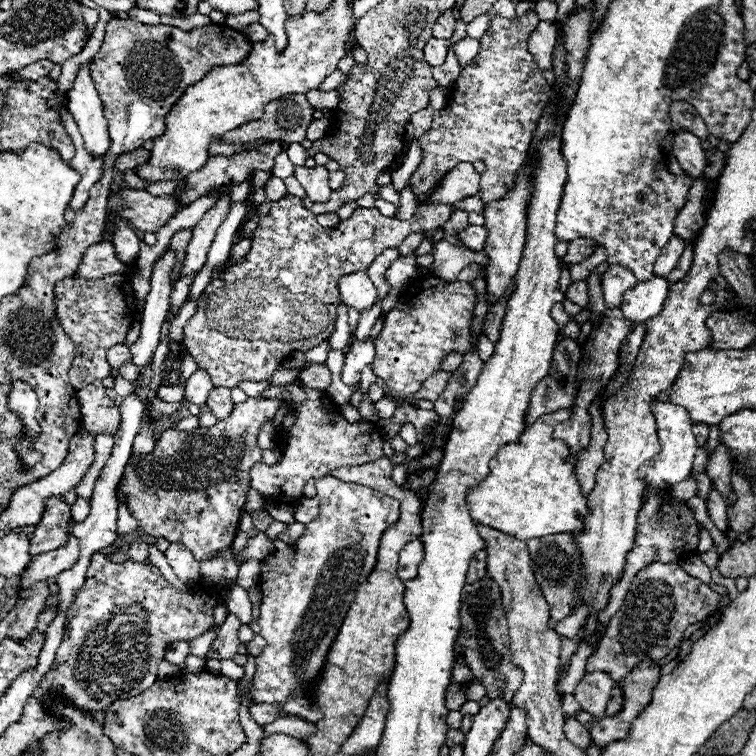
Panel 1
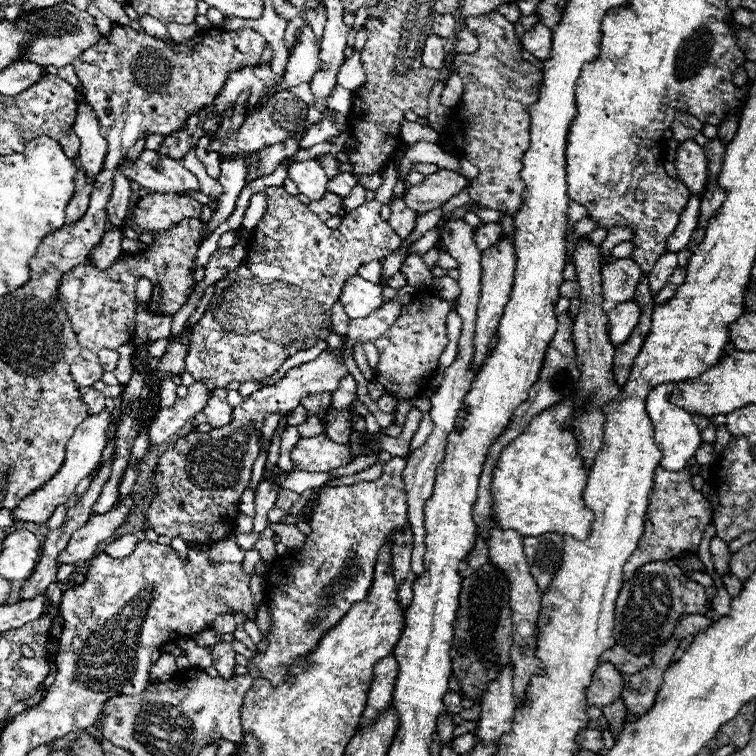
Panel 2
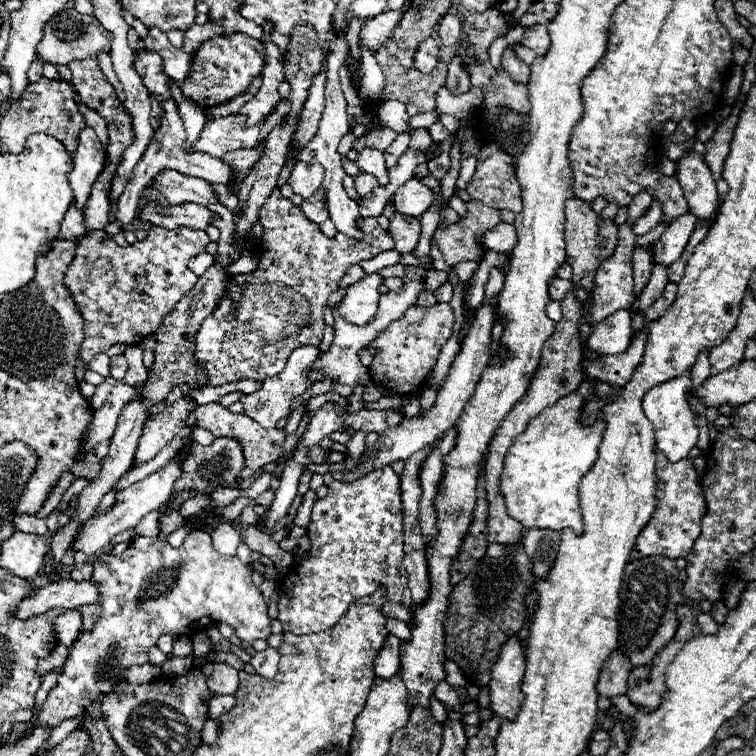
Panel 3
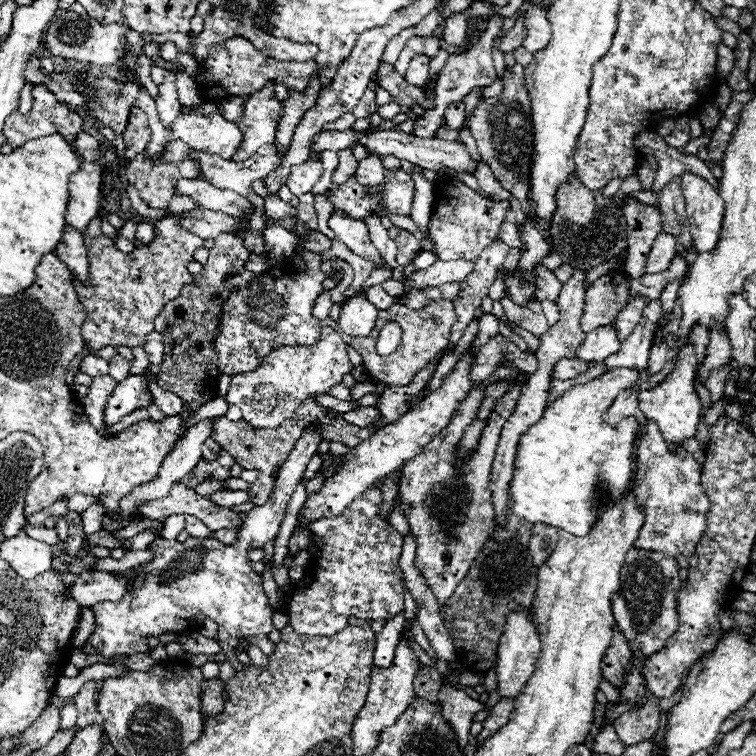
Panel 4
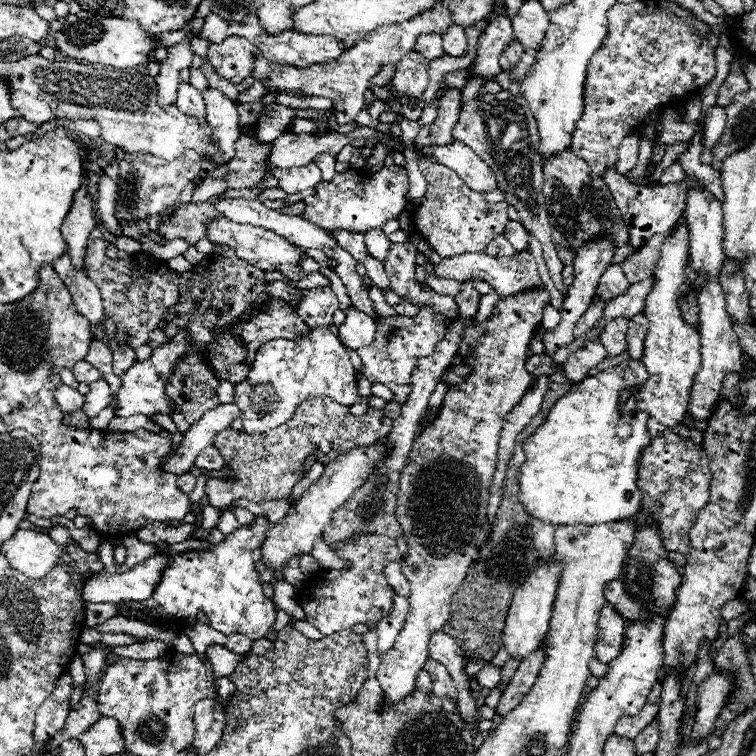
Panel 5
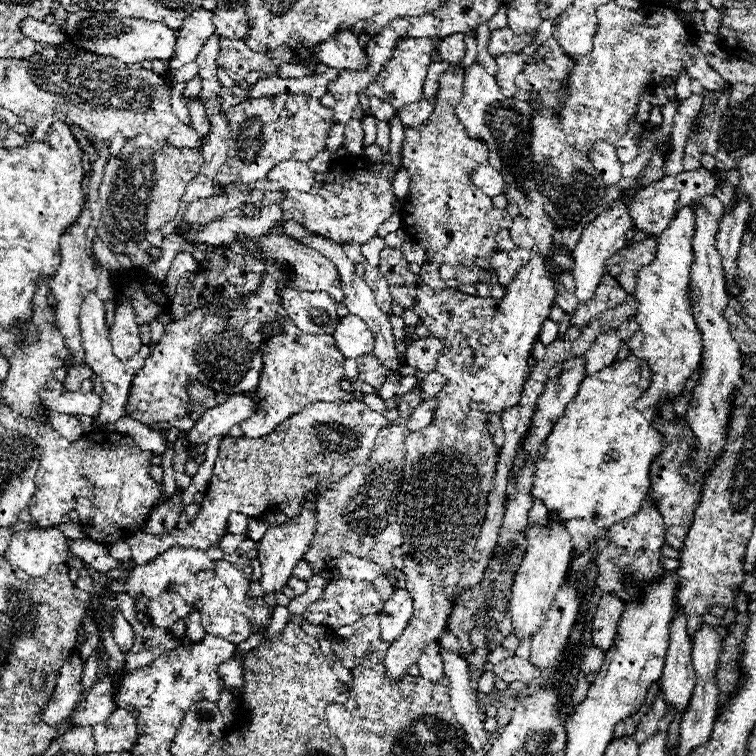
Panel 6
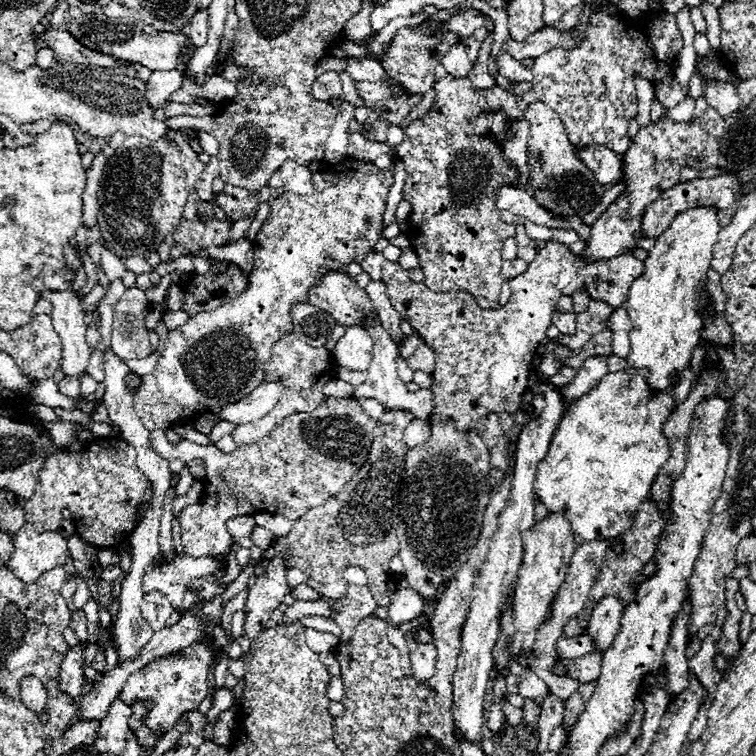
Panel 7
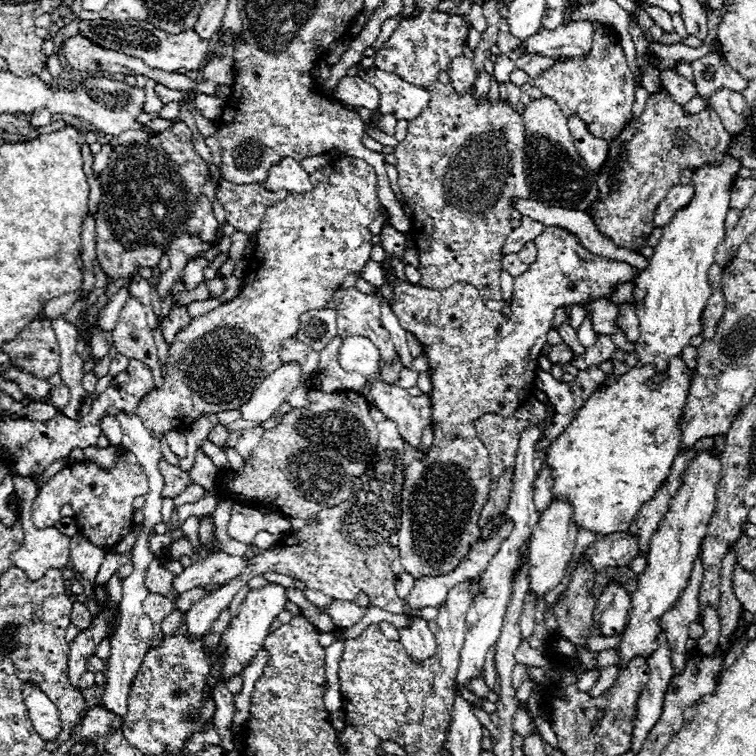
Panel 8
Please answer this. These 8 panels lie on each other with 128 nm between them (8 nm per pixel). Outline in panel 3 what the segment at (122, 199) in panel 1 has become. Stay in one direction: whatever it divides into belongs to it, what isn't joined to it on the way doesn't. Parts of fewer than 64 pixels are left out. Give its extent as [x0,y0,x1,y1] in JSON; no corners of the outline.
[142,204,212,230]

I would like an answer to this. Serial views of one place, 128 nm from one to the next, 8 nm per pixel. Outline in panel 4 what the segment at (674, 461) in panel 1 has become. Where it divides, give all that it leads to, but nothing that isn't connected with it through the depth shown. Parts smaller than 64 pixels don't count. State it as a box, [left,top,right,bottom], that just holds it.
[638,340,700,444]

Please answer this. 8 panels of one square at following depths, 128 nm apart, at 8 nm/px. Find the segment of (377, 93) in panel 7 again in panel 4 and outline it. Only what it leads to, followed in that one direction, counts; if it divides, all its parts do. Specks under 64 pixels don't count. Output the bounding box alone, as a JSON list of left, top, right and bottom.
[404,54,428,86]

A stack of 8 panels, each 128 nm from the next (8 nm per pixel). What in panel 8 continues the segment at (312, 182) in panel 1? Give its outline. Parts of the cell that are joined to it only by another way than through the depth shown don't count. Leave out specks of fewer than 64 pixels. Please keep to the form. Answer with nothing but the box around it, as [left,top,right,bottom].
[262,158,312,194]

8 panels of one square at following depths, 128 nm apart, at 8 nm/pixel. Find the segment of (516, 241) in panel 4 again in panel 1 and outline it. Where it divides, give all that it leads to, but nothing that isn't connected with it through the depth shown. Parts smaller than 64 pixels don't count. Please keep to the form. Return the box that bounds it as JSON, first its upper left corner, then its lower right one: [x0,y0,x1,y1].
[460,224,488,252]

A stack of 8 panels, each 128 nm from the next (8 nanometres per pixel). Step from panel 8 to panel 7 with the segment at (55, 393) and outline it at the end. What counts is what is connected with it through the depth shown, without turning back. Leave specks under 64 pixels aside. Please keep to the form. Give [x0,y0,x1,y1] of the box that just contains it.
[58,376,80,398]

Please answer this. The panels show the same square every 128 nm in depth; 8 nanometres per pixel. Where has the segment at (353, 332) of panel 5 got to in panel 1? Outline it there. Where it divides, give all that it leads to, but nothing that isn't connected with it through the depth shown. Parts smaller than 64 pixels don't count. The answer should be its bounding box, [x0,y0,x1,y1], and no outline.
[340,271,378,312]

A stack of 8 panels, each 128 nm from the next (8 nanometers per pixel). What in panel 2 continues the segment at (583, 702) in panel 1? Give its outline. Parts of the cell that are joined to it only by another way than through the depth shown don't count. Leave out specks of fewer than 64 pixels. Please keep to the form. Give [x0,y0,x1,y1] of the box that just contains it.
[588,664,624,706]

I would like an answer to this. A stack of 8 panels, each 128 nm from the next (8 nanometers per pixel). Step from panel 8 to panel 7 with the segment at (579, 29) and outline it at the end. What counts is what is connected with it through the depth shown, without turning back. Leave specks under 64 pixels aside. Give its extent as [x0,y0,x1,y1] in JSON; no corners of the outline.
[504,28,580,60]

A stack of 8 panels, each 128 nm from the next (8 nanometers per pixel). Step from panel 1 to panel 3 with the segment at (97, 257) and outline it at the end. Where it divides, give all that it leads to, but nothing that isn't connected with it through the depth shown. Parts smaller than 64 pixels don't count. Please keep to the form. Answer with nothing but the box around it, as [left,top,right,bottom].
[104,98,236,236]

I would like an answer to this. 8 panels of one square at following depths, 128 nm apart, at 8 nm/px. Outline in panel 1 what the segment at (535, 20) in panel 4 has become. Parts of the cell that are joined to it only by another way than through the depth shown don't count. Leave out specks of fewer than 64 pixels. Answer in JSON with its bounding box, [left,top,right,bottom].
[528,22,558,70]

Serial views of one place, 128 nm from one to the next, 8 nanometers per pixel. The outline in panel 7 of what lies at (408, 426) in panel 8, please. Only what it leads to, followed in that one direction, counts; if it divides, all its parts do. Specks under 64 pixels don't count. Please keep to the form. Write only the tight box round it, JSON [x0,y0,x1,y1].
[352,324,432,422]

